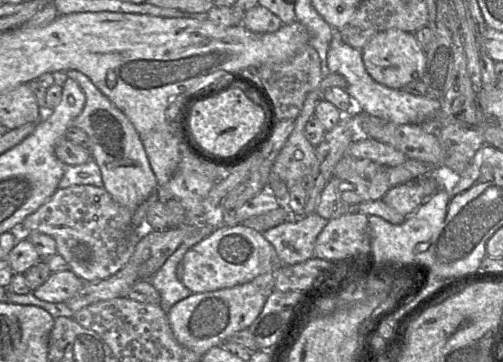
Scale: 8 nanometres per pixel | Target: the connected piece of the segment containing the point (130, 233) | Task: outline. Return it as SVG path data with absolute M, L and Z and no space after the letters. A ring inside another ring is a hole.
M74 185L58 188L18 229L20 234L38 231L51 236L70 270L84 282L104 280L122 269L132 257L143 233L132 223L134 211L116 203L102 187Z

